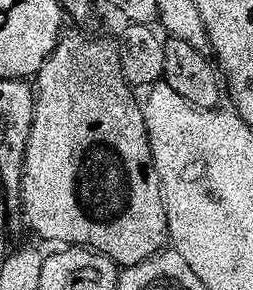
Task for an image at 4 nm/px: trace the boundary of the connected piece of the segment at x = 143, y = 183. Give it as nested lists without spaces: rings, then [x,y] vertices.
[[[65,33],[60,43],[54,48],[54,52],[46,60],[46,64],[34,79],[34,93],[36,95],[36,111],[30,128],[30,138],[26,144],[24,156],[24,175],[20,181],[20,193],[18,201],[24,205],[24,218],[28,226],[40,238],[48,242],[64,242],[68,248],[88,248],[98,254],[104,254],[117,267],[127,268],[137,266],[146,260],[150,260],[155,254],[161,253],[169,245],[168,217],[164,207],[164,197],[160,187],[160,177],[156,171],[156,165],[152,159],[152,145],[146,128],[144,111],[141,103],[136,102],[133,87],[129,86],[126,76],[120,67],[120,51],[117,43],[108,38],[91,38],[88,34]]]

